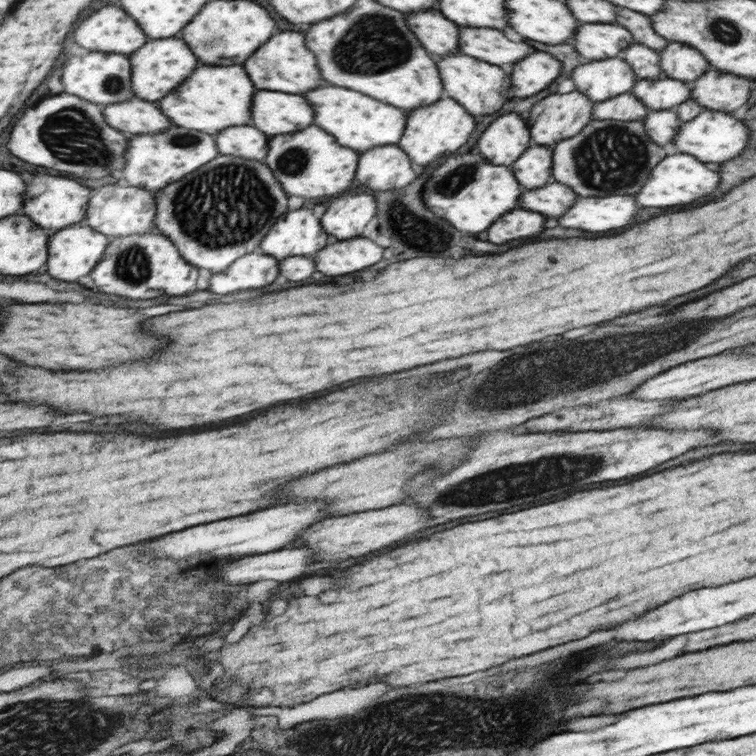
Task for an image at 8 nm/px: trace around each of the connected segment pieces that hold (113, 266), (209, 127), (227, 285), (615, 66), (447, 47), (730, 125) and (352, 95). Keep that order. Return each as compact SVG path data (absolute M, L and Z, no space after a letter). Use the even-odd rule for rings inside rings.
M162 232L134 234L113 238L102 264L94 270L94 280L104 292L134 298L152 300L158 296L186 296L196 290L200 270L194 268L178 250L178 246Z
M242 64L238 66L200 66L190 80L178 88L178 92L170 94L166 100L162 100L164 112L180 126L194 128L198 132L206 134L218 134L230 126L244 126L250 122L250 110L252 110L252 94L254 86L244 72Z
M256 252L238 260L238 264L230 268L230 272L214 274L210 278L210 292L230 294L238 290L254 290L272 284L276 276L278 260L266 253Z
M614 57L604 60L594 60L581 64L572 72L572 80L576 84L576 91L585 93L594 103L613 99L615 96L631 92L638 81L629 61Z
M437 8L412 12L407 17L410 29L418 40L422 40L421 44L426 44L424 47L428 52L438 56L461 52L458 48L458 26L446 20Z
M704 109L694 120L682 123L675 140L671 142L676 146L678 153L686 153L704 160L707 163L718 164L732 160L742 154L748 146L749 128L746 123L734 118L731 113Z
M326 86L306 94L306 98L310 104L314 104L314 112L318 112L318 126L326 128L326 132L334 132L336 140L358 152L370 150L374 146L397 145L408 126L408 113L403 109L348 88Z

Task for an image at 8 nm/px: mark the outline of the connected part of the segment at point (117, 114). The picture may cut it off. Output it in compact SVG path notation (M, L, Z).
M146 100L107 105L105 115L114 128L132 134L160 134L172 126L172 120L162 108Z

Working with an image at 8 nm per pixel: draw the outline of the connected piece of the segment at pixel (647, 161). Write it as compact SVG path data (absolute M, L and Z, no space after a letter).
M592 119L584 132L574 138L566 138L553 146L553 176L556 182L570 186L580 196L616 196L616 194L636 194L660 160L666 158L666 150L653 142L645 131L643 121L596 120Z

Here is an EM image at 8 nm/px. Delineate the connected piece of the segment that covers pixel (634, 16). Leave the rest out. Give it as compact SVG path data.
M616 5L616 19L614 24L622 25L629 29L636 43L642 44L652 50L660 51L666 48L669 43L662 35L656 34L653 29L652 21L648 15L628 10L628 8L618 8Z

